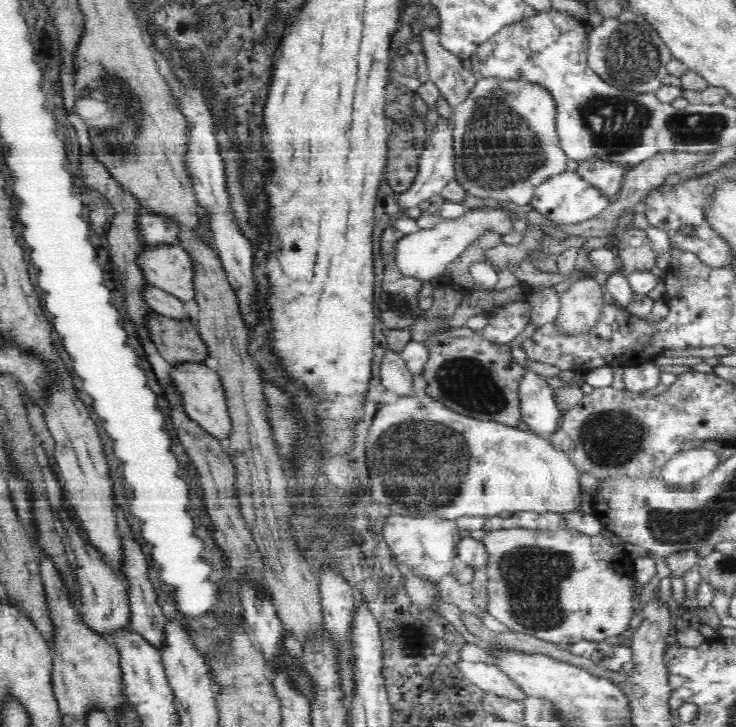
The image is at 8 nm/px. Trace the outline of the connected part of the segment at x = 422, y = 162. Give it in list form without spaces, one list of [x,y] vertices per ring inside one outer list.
[[[451,119],[438,121],[435,131],[425,141],[419,160],[419,171],[409,190],[400,194],[399,202],[404,208],[416,207],[445,188],[455,176],[453,136]]]

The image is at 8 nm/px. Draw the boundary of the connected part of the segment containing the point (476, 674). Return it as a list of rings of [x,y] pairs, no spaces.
[[[462,662],[462,674],[466,674],[466,678],[474,682],[474,686],[478,686],[480,690],[492,692],[500,698],[518,703],[524,703],[529,698],[529,695],[498,665]]]

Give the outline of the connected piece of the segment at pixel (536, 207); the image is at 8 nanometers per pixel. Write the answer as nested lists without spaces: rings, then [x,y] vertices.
[[[564,172],[560,175],[551,177],[542,185],[534,190],[534,198],[526,209],[538,212],[540,216],[544,216],[560,226],[568,226],[568,224],[579,224],[599,216],[611,202],[602,199],[596,189],[586,183],[578,174],[572,172]]]

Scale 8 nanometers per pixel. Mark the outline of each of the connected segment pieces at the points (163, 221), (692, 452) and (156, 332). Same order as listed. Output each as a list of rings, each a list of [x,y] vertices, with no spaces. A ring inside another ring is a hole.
[[[140,201],[135,216],[138,239],[147,250],[158,250],[166,246],[180,246],[183,223],[174,215],[158,214],[144,206]]]
[[[683,448],[666,461],[659,477],[666,485],[679,488],[694,486],[695,482],[720,466],[720,456],[708,448]]]
[[[157,313],[148,317],[148,329],[154,347],[173,368],[183,365],[204,365],[209,350],[194,324],[164,318]]]

